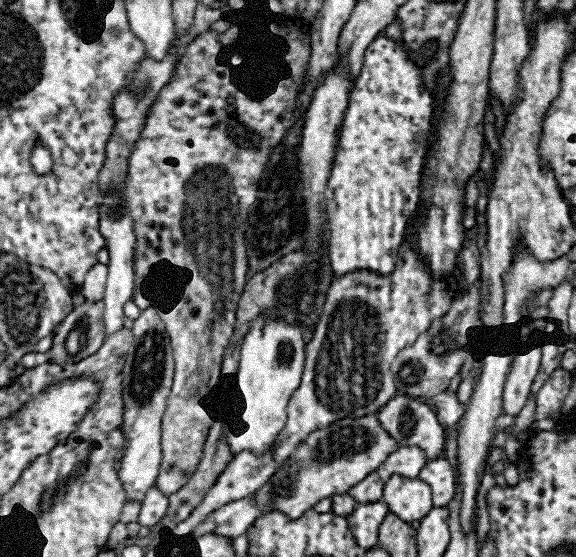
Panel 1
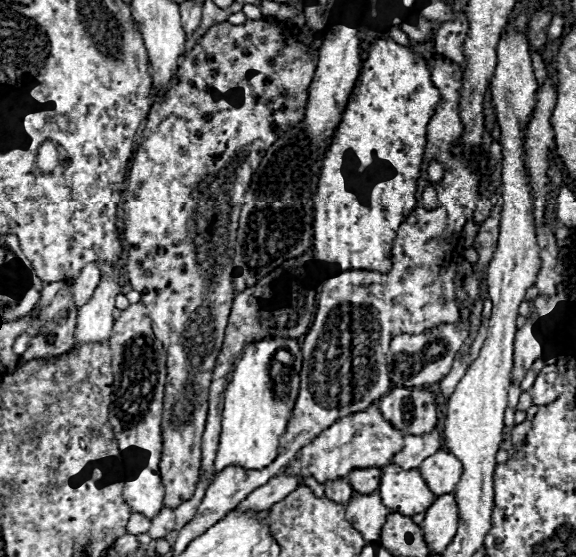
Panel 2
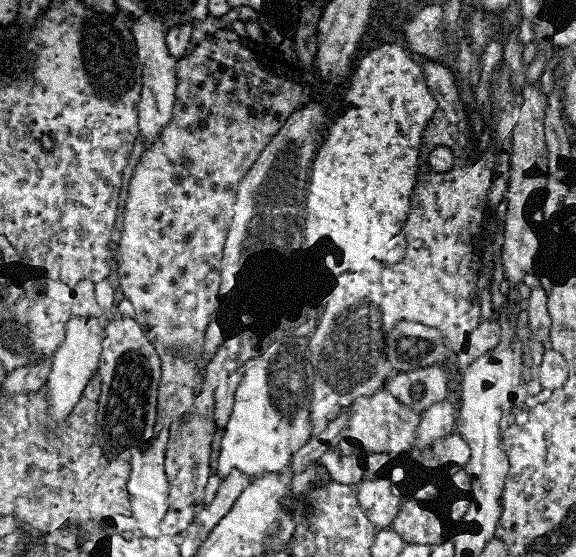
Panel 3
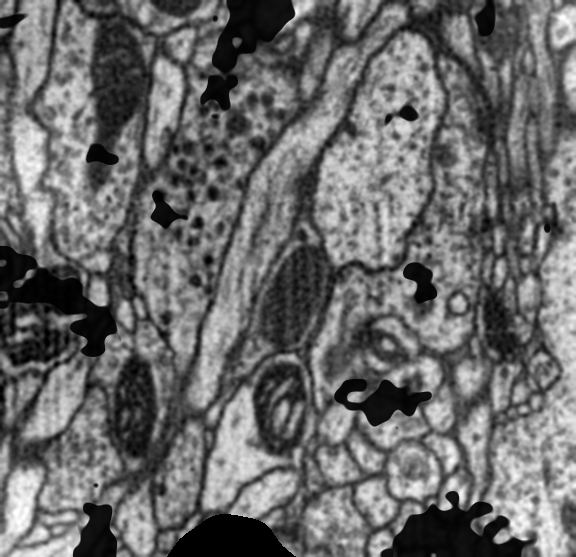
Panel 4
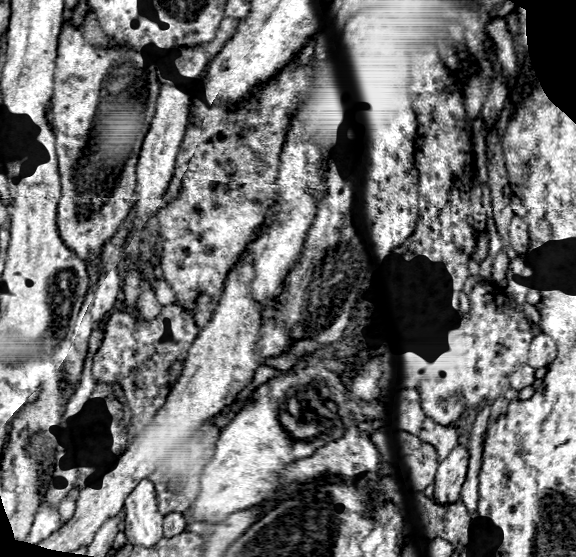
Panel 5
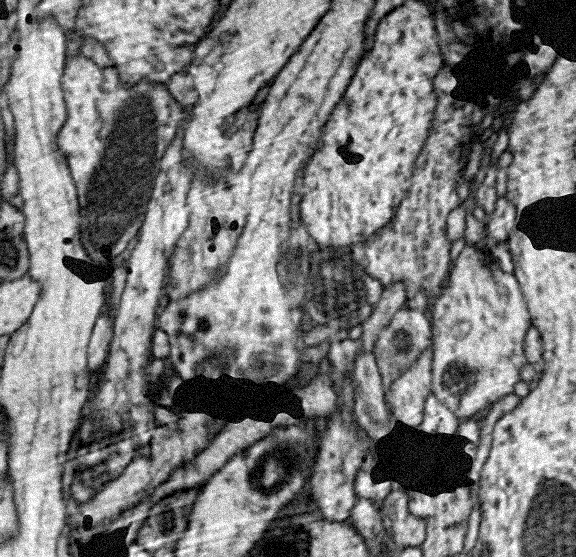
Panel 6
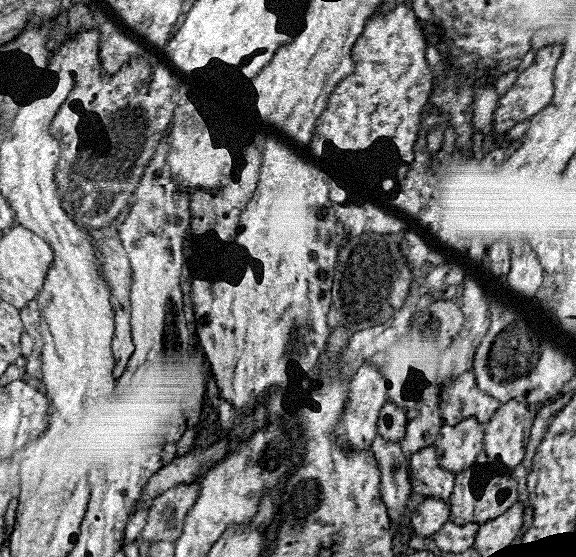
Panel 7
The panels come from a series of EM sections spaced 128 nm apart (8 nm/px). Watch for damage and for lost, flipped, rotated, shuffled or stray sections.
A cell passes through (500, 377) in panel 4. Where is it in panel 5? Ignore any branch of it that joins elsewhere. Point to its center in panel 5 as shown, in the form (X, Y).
(470, 493)

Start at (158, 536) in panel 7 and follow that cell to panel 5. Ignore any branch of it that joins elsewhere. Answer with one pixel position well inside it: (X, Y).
(176, 478)

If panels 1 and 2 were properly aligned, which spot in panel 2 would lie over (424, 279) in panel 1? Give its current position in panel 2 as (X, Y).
(418, 281)

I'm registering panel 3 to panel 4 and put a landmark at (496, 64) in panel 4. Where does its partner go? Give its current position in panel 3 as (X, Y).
(487, 72)

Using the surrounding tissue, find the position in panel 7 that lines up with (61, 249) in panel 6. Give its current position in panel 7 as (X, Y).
(44, 214)

